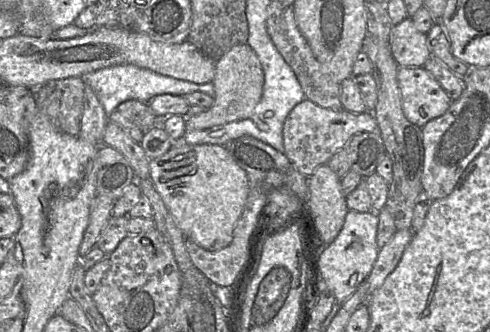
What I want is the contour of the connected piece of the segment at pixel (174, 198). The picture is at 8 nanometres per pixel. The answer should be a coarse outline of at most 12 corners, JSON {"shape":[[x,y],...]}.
{"shape":[[173,141],[149,180],[186,240],[231,243],[249,193],[223,145]]}

